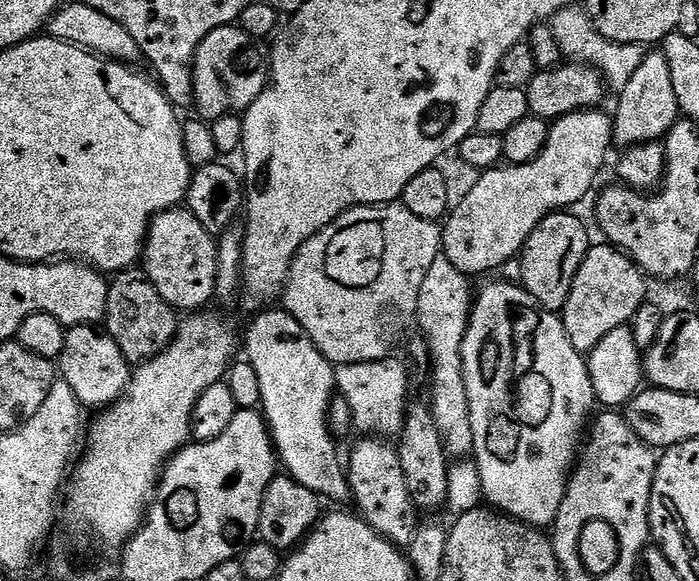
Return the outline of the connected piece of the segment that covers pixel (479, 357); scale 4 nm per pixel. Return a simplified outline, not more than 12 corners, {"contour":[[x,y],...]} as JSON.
{"contour":[[514,282],[460,354],[484,500],[547,529],[596,404]]}

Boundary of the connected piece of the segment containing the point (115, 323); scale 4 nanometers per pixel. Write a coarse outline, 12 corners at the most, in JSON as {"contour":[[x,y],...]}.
{"contour":[[143,271],[108,280],[103,323],[129,365],[163,352],[178,312]]}

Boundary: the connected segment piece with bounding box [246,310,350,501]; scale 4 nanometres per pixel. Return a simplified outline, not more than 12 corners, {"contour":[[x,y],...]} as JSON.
{"contour":[[283,310],[246,359],[279,467],[349,499],[328,410],[336,368]]}

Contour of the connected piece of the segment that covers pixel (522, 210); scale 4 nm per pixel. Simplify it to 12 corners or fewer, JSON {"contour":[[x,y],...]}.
{"contour":[[601,109],[553,121],[528,163],[483,171],[442,254],[469,278],[523,251],[590,190],[612,147]]}

